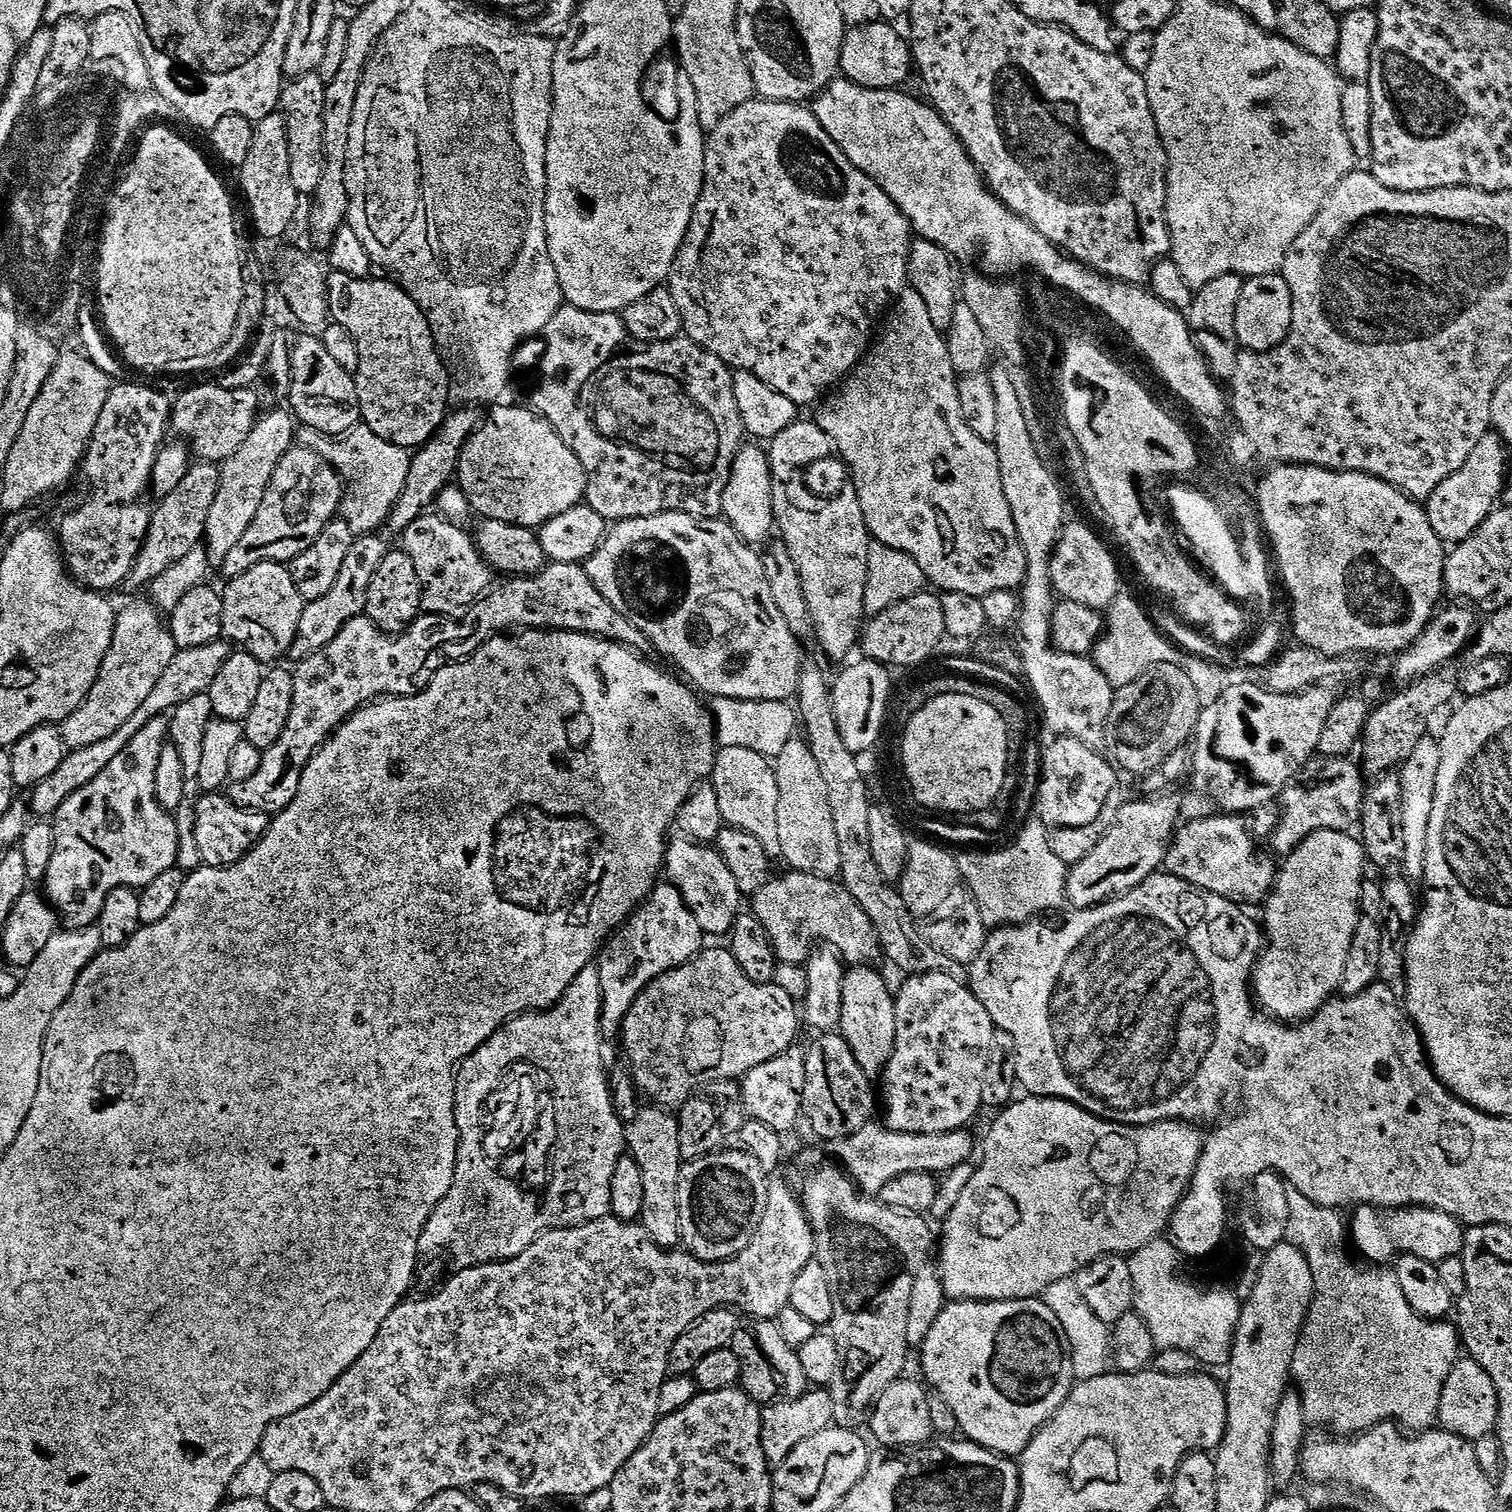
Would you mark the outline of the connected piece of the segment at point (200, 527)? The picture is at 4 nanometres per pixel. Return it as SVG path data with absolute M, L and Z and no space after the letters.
M193 463L186 478L182 478L182 483L178 485L178 490L163 497L157 503L160 505L155 505L140 557L136 559L136 566L128 575L127 587L147 589L159 576L166 574L178 561L186 558L192 550L201 547L208 530L210 508L214 506L214 498L219 489L220 468L214 464Z

